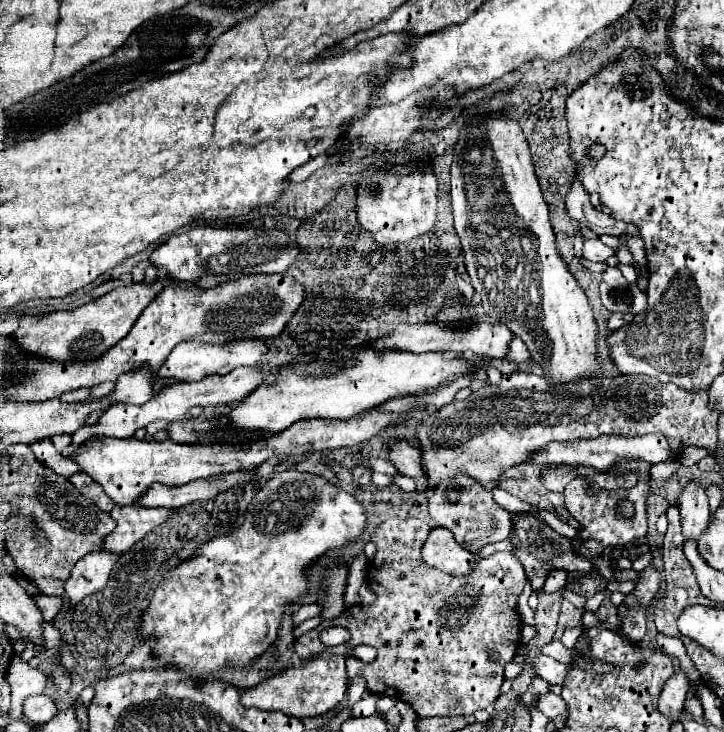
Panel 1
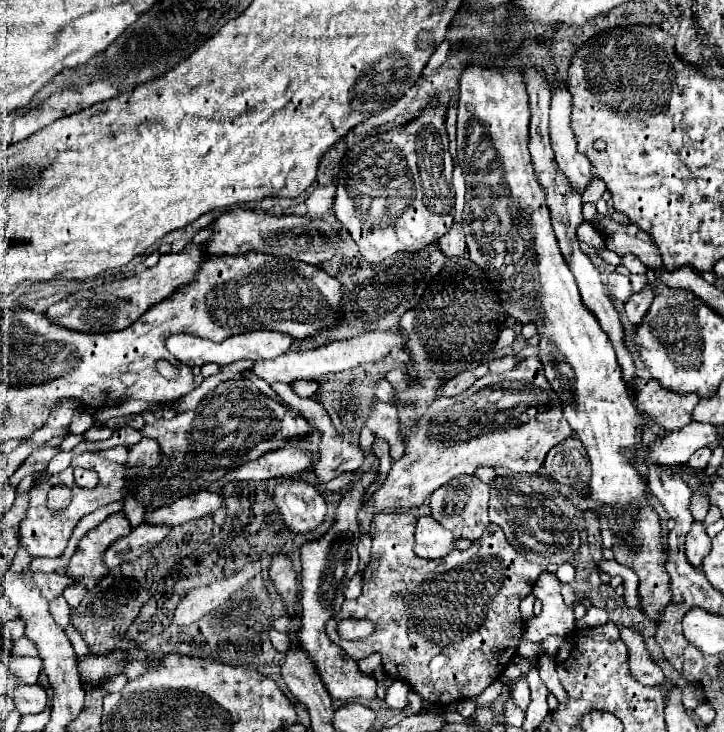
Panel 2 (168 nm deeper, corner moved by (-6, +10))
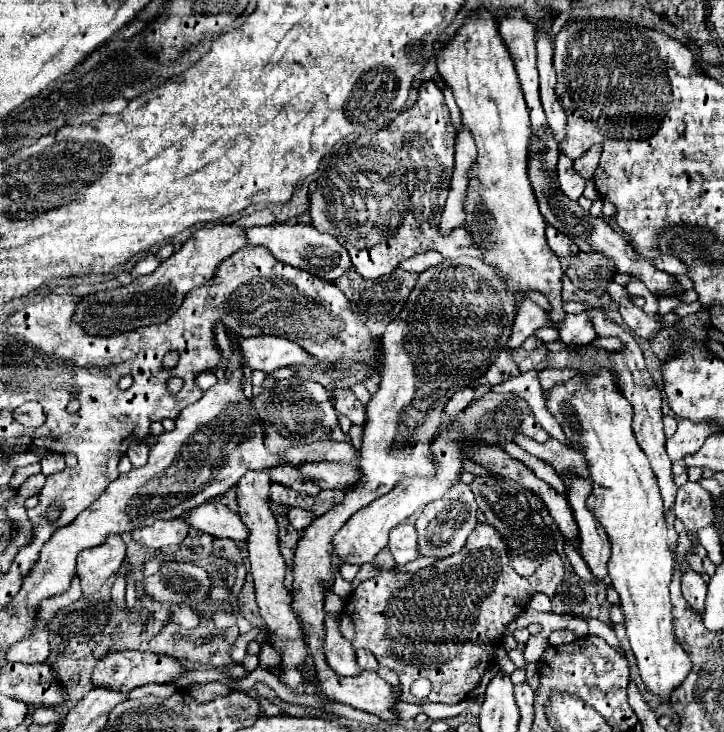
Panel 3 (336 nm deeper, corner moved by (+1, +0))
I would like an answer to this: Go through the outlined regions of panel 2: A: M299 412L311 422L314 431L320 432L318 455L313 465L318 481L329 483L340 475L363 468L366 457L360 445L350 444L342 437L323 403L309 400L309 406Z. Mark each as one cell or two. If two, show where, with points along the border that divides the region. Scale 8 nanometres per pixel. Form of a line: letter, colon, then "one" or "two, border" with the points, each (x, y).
A: one

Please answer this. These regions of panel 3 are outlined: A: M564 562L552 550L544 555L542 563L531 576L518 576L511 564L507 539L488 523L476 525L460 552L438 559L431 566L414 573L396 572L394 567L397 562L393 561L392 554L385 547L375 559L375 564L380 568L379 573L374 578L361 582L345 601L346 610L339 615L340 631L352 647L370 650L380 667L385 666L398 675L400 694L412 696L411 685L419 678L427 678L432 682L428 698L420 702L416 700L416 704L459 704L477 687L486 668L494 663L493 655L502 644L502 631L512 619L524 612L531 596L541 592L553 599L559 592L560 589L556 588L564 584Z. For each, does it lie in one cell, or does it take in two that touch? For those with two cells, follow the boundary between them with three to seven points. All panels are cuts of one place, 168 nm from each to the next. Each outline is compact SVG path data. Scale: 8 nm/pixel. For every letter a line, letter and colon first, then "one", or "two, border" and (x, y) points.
A: one

